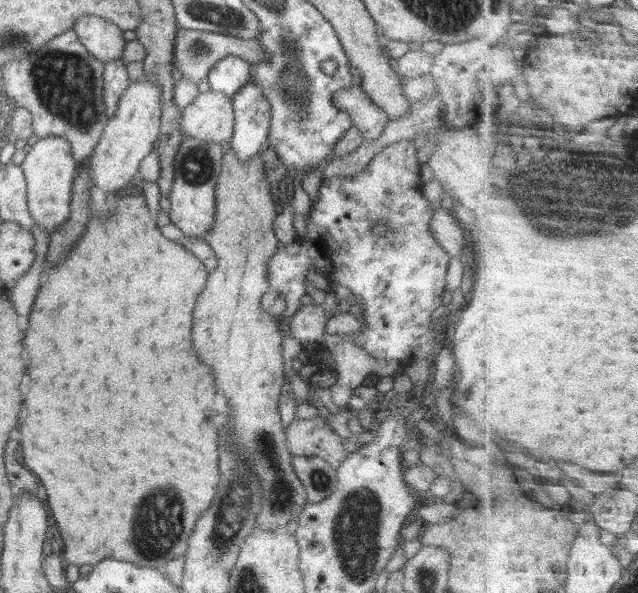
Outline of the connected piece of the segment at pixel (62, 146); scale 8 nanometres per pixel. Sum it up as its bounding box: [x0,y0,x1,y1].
[21,136,79,231]

